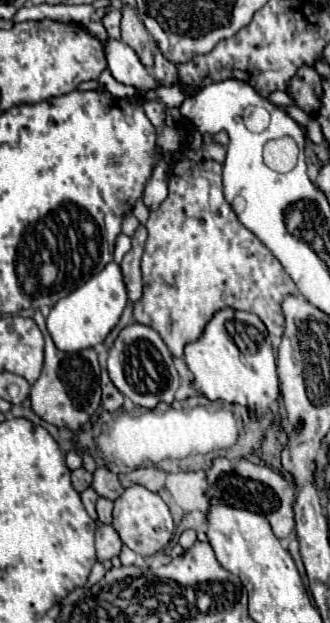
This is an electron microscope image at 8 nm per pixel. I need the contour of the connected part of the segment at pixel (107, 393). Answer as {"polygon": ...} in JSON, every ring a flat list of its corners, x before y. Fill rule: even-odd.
{"polygon":[[102,372,100,386,102,386,102,406,104,406,108,412,120,410,120,408,122,408,122,402,124,402,124,396,122,396,122,394,116,390,116,386,110,382,108,372]]}

